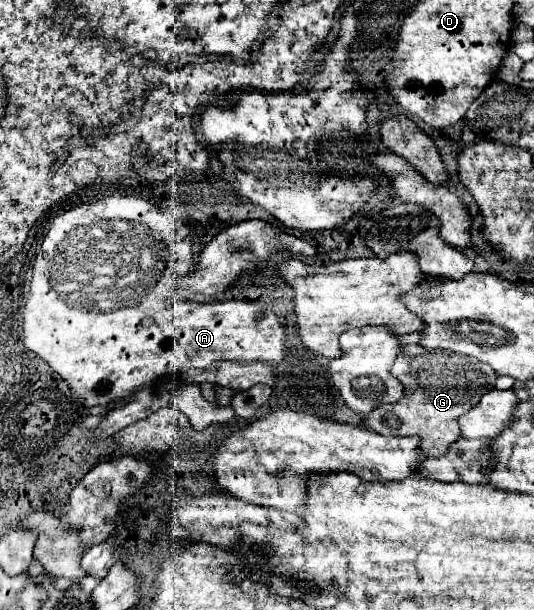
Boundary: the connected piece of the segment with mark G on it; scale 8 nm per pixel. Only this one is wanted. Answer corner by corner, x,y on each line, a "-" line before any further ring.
417,344
403,346
403,356
395,360
391,374
403,384
405,398
397,404
377,406
363,424
385,436
419,436
425,456
443,456
449,444
459,440
457,418
471,410
487,390
493,390
497,380
491,366
477,358
461,356
451,350
427,350

